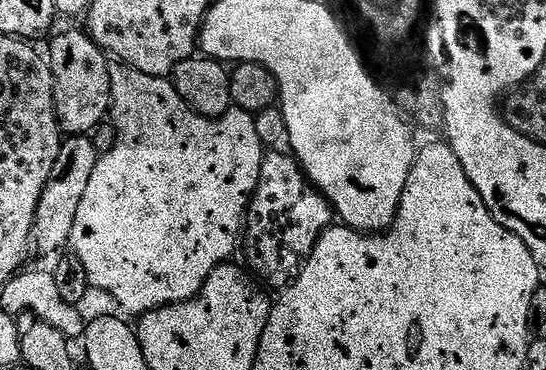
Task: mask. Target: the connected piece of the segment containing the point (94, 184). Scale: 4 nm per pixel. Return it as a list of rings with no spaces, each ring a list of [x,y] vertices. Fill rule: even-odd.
[[[116,65],[111,68],[112,73],[112,105],[110,108],[110,122],[116,129],[116,143],[108,151],[97,158],[94,173],[90,177],[90,185],[86,185],[86,194],[78,205],[78,214],[74,217],[74,229],[70,240],[70,251],[77,255],[86,267],[88,282],[93,288],[105,291],[116,298],[121,312],[132,317],[144,315],[156,307],[165,307],[171,303],[181,303],[193,299],[204,283],[210,277],[214,266],[212,255],[216,257],[232,257],[238,251],[238,236],[245,230],[246,216],[250,197],[256,194],[256,184],[264,160],[266,148],[259,139],[256,120],[253,112],[232,109],[220,118],[201,115],[176,91],[175,86],[167,78],[158,75],[147,75],[135,71],[127,65]]]

